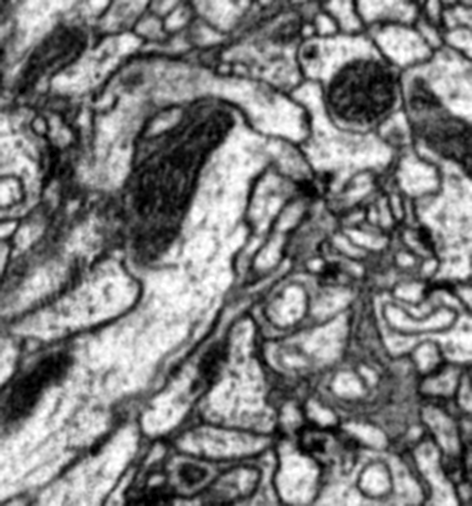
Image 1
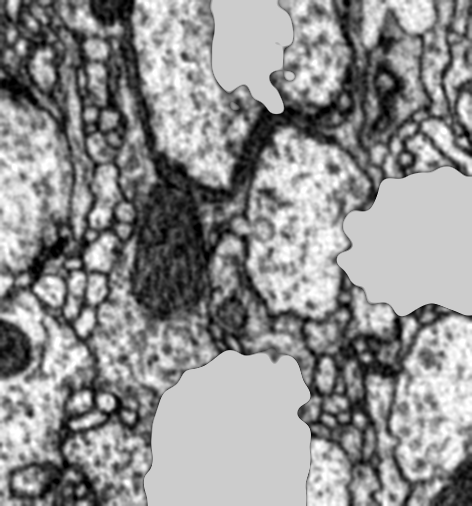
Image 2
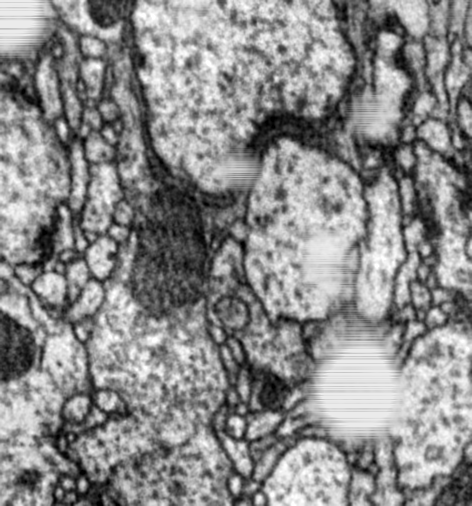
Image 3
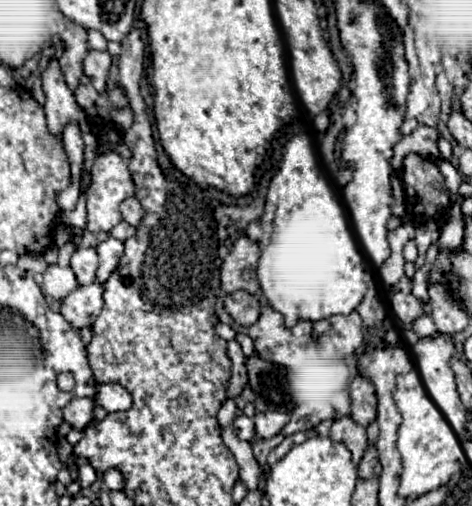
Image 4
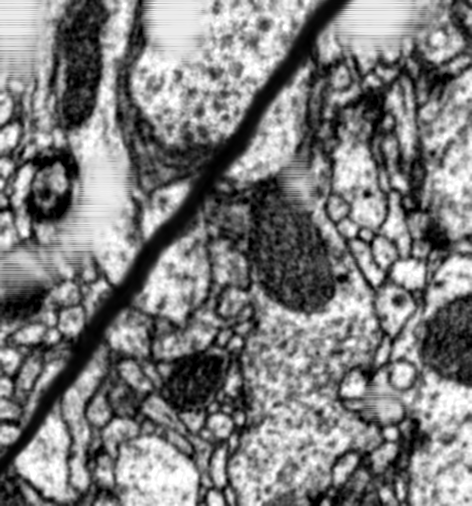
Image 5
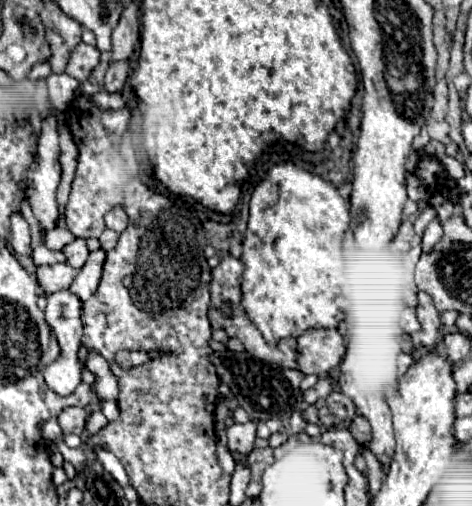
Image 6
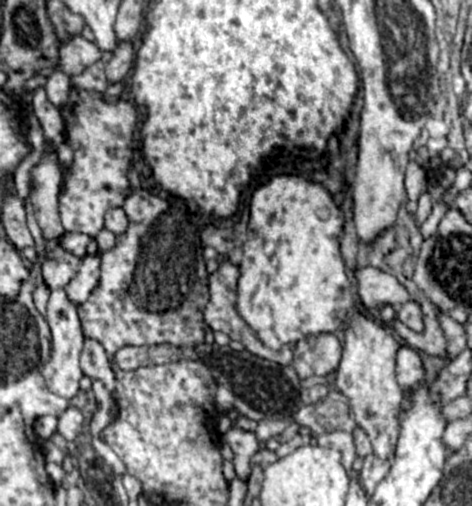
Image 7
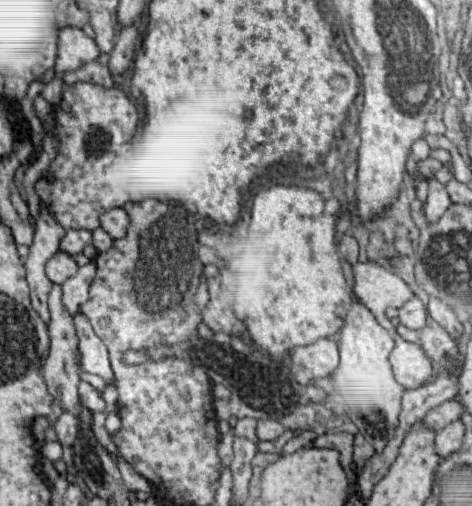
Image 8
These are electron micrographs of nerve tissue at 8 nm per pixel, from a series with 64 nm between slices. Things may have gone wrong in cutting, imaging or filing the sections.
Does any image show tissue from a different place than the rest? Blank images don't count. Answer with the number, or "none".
1

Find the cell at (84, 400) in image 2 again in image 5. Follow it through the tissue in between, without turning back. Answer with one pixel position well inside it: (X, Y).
(388, 411)

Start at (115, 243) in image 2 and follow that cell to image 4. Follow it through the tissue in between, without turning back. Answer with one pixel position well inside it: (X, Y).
(110, 252)

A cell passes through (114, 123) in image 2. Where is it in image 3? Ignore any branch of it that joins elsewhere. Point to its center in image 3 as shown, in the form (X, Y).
(110, 113)

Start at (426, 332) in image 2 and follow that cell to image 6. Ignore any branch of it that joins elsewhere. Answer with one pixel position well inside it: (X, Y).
(423, 403)

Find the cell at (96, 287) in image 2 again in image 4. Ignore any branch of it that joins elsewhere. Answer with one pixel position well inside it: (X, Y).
(82, 307)

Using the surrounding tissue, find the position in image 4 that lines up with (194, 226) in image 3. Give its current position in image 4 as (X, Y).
(207, 221)

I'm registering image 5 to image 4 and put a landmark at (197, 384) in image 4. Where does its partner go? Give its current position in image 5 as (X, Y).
(269, 379)

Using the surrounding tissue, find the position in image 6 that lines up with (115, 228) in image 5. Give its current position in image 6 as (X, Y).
(376, 214)

